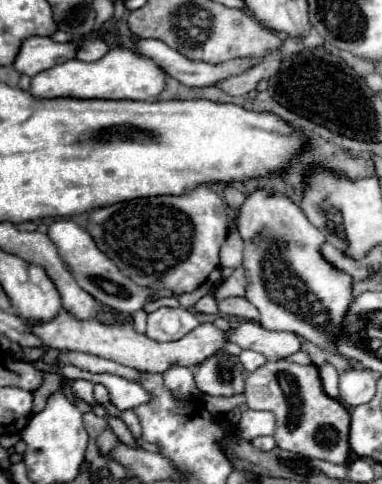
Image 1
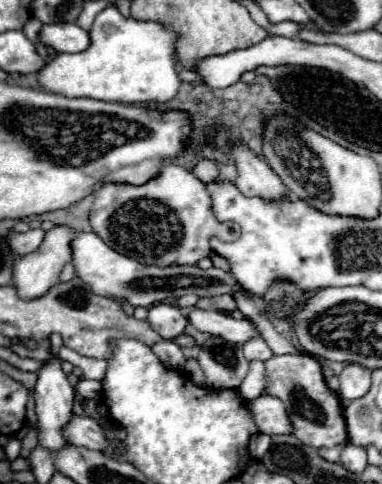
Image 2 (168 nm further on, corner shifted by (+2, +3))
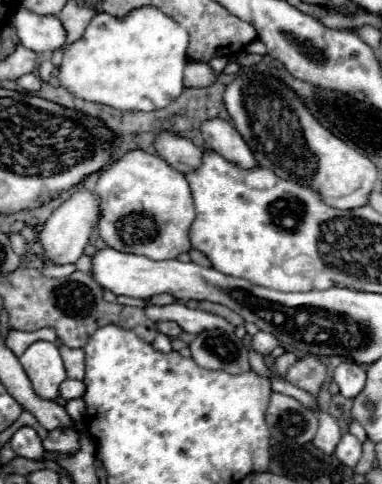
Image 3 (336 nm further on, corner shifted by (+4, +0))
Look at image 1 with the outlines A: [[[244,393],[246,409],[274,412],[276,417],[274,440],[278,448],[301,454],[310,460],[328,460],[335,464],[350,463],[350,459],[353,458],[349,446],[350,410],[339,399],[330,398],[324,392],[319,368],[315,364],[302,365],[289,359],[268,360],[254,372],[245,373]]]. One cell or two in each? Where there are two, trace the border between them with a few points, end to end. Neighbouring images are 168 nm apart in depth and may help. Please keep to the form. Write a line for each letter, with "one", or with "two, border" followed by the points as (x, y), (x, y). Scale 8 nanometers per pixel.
A: one

